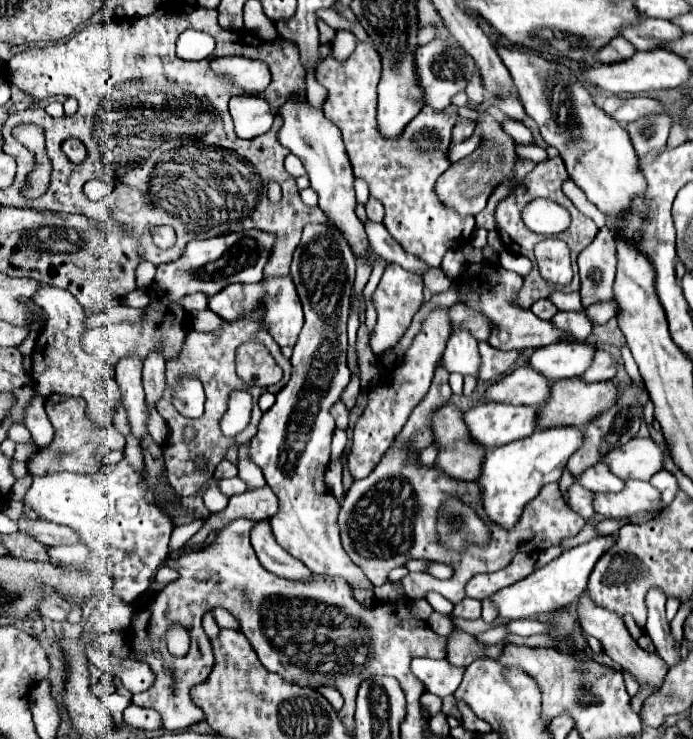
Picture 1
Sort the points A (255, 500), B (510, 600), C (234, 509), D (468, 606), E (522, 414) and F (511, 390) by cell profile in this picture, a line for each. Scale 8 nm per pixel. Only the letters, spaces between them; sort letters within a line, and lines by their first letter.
A C
B
D
E
F

